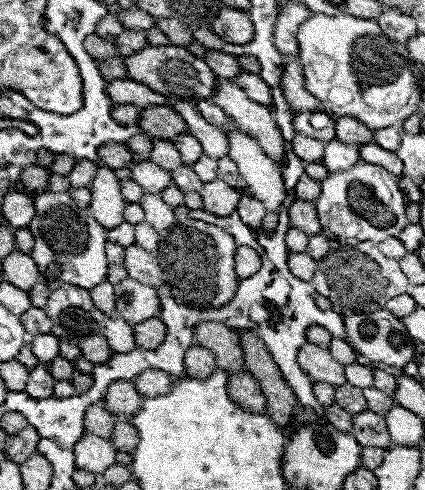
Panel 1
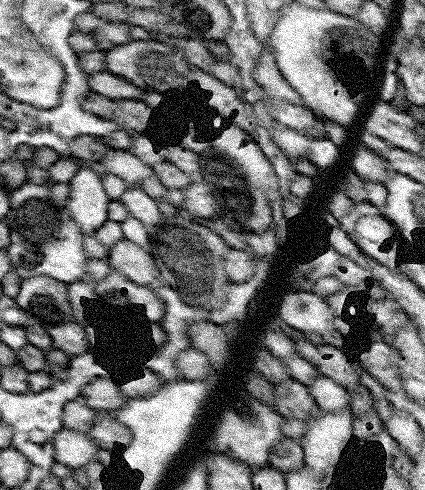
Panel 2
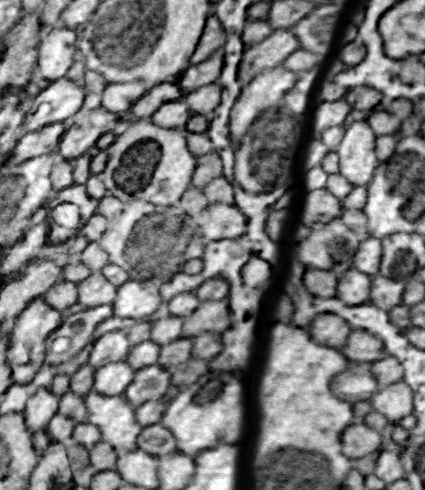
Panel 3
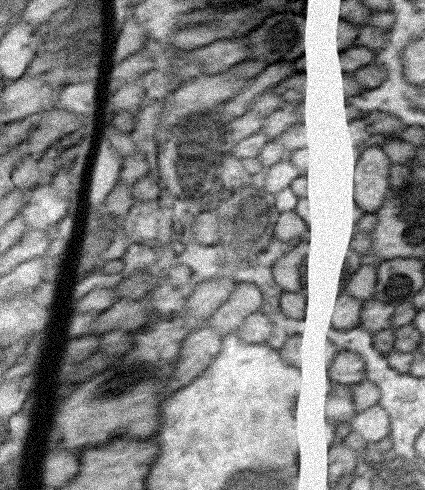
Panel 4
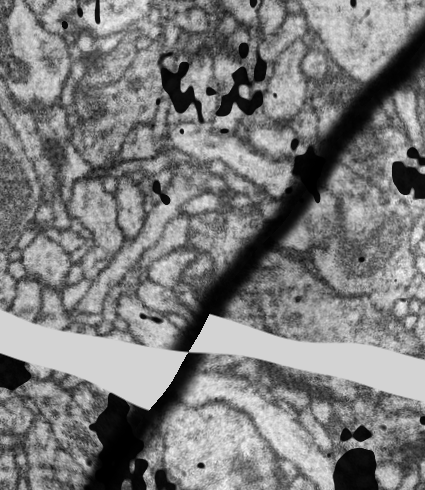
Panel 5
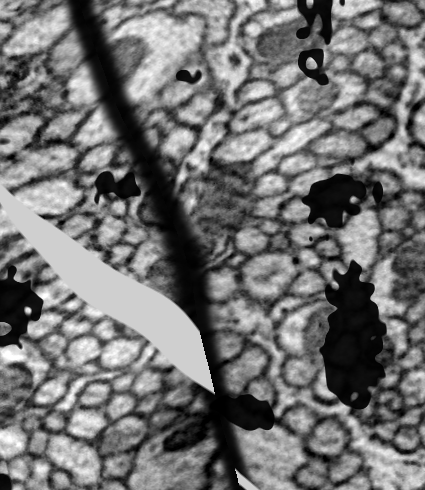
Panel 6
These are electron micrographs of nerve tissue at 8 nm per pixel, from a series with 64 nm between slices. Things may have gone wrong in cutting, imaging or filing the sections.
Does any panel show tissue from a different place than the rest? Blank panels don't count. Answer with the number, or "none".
5

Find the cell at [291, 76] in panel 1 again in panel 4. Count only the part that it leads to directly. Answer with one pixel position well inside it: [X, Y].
[132, 37]

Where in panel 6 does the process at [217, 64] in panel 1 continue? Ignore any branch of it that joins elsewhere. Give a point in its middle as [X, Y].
[285, 76]

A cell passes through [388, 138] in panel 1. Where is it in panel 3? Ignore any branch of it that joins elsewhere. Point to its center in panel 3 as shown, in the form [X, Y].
[118, 98]

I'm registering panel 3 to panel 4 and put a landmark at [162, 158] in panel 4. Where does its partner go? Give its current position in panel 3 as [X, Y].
[239, 154]

